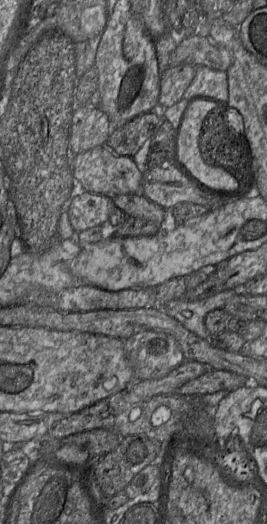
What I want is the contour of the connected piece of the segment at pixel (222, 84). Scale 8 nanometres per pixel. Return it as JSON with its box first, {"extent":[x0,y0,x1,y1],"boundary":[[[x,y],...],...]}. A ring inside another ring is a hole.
{"extent":[183,65,229,103],"boundary":[[[205,65],[196,66],[195,77],[183,98],[191,100],[197,96],[214,97],[227,103],[229,98],[227,72]]]}

